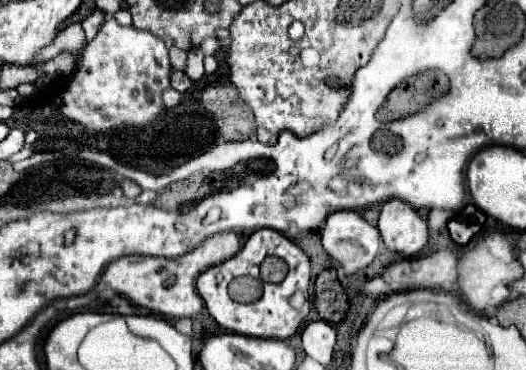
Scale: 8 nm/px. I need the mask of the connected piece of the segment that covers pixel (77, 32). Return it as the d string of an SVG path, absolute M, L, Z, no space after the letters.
M69 24L65 30L59 32L59 38L55 38L55 42L47 48L43 48L43 54L39 54L39 62L47 62L51 58L55 58L61 52L79 52L81 46L85 46L85 34L81 24Z

